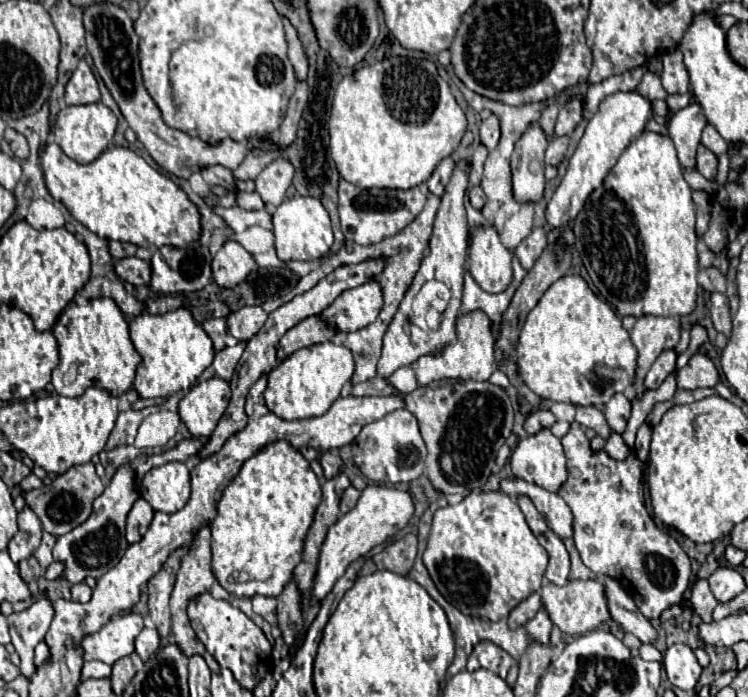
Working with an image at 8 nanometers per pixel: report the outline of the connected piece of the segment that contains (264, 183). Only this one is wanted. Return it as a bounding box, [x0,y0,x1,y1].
[256,156,294,210]

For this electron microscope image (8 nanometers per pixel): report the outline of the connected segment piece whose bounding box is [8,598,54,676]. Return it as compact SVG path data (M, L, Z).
M48 598L34 602L21 612L8 616L12 644L20 658L20 672L24 676L32 676L34 666L34 648L44 640L54 616L54 609Z

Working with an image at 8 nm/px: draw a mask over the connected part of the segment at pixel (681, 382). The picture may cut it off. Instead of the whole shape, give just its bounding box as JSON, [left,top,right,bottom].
[678,354,718,390]

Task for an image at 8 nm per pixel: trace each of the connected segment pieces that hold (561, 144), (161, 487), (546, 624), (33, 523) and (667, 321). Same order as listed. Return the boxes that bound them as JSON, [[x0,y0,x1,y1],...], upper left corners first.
[[546,136,570,166],[140,462,190,512],[526,606,552,644],[8,506,42,564],[630,316,680,396]]

